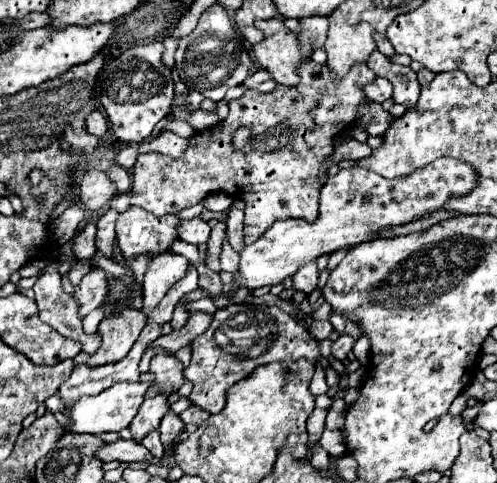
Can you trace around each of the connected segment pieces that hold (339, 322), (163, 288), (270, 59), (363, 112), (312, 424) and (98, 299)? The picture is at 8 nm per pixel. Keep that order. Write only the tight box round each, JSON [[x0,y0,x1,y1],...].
[[329,312,359,338],[141,252,189,316],[253,18,307,86],[355,102,395,136],[307,408,327,446],[73,266,109,316]]

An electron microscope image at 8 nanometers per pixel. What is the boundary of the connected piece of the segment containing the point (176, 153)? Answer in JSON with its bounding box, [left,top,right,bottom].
[139,131,188,158]

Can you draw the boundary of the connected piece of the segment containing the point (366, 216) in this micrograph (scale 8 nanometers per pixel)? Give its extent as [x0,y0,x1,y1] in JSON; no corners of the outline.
[231,158,475,290]

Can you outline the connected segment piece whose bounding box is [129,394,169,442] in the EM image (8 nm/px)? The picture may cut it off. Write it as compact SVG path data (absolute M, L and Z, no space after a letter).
M157 394L153 398L147 398L141 406L139 406L139 412L135 414L133 422L129 424L131 432L133 432L133 438L137 442L141 442L141 438L145 434L149 434L151 430L159 428L159 422L161 418L169 412L169 404L167 404L167 396L165 394Z

